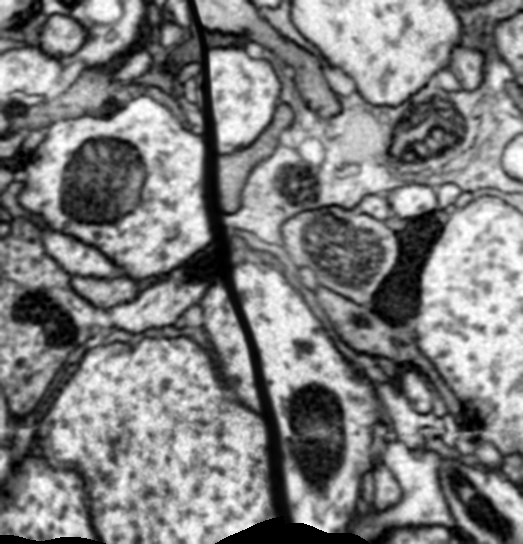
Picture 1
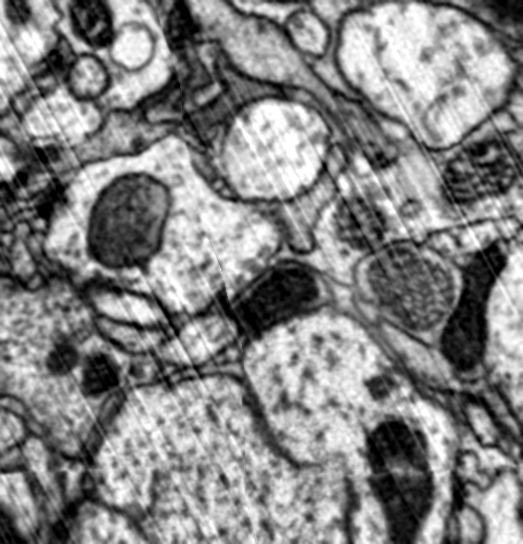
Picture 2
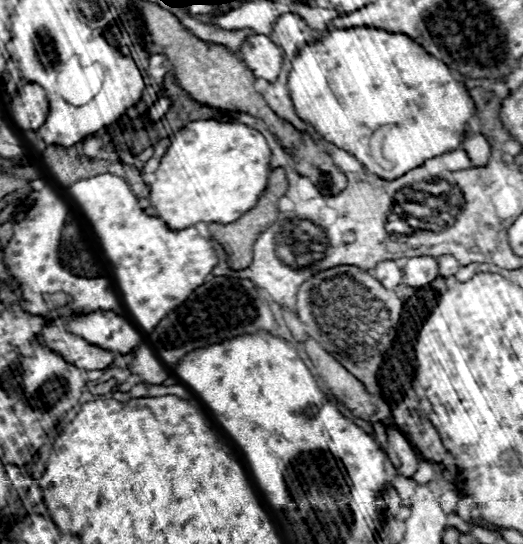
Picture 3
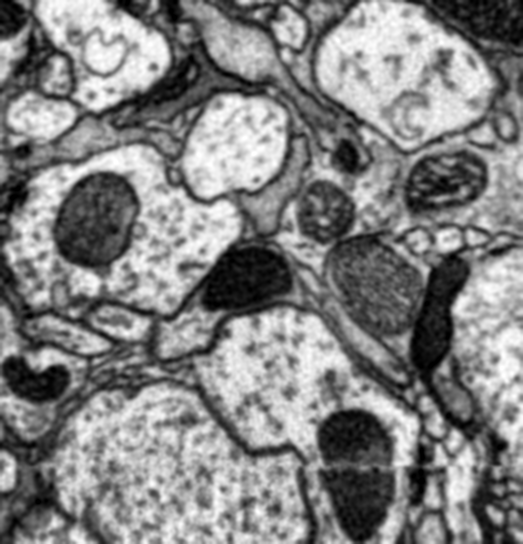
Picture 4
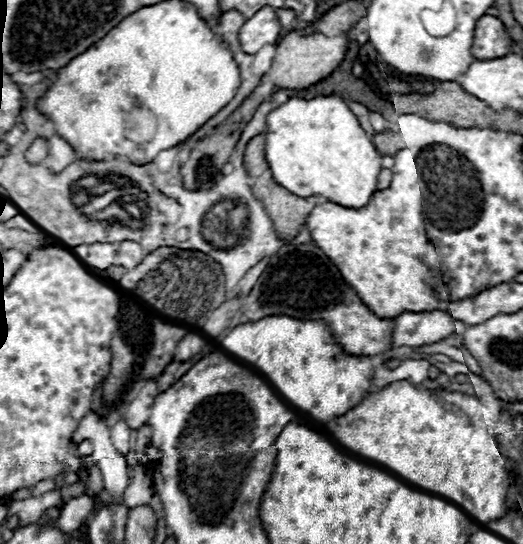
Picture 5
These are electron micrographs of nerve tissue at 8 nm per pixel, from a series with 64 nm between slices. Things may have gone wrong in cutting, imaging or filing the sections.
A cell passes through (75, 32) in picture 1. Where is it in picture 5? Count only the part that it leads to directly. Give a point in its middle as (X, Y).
(491, 41)

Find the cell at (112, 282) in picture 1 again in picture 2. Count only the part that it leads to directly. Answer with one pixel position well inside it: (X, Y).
(133, 339)

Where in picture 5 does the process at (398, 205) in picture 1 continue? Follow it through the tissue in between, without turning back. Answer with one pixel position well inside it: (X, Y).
(102, 256)

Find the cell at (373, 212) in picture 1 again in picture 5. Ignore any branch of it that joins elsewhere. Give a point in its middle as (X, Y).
(129, 254)

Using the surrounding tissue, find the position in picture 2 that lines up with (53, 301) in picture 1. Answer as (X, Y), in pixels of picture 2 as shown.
(90, 343)

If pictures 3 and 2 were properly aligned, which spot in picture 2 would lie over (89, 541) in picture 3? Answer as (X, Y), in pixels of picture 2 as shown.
(146, 526)

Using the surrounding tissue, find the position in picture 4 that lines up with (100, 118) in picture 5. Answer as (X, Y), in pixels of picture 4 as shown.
(449, 106)

